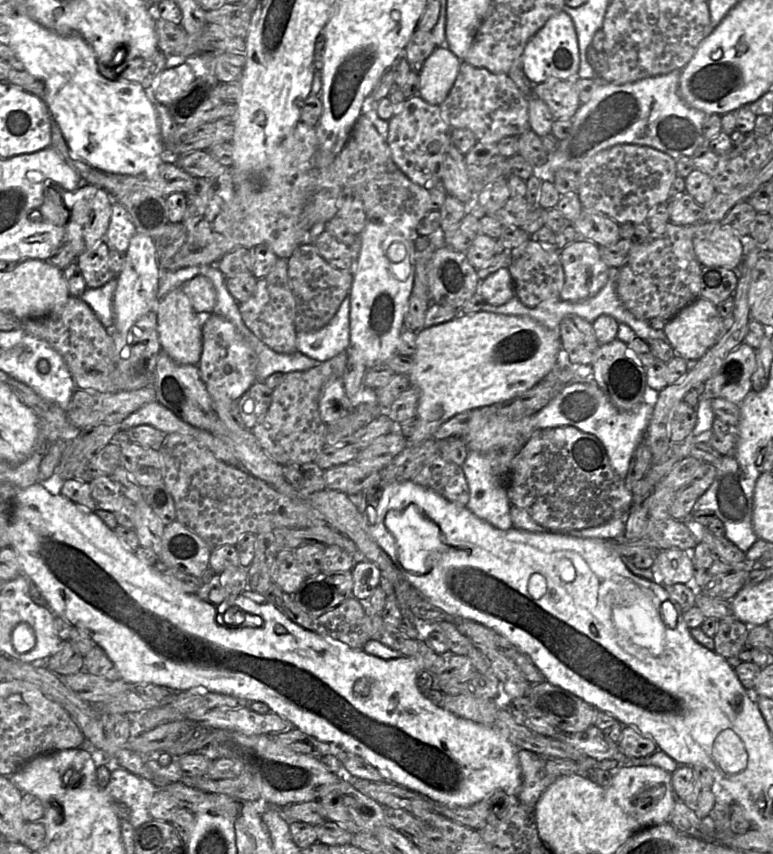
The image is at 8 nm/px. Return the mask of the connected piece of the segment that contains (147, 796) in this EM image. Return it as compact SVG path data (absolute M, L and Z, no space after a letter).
M107 763L107 766L110 768L111 777L105 789L115 801L119 801L129 808L129 822L134 829L137 829L151 820L149 806L158 788L148 780L134 775L116 764Z

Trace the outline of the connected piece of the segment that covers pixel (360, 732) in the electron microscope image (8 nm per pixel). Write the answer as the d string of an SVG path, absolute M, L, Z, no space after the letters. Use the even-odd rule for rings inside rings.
M37 482L19 489L12 508L9 527L11 547L15 551L22 568L22 574L29 577L40 589L47 600L51 611L64 618L70 625L83 630L93 643L101 647L117 668L120 679L130 685L154 684L172 692L185 692L190 689L205 689L239 698L245 701L263 702L272 713L281 716L294 727L316 737L317 739L338 745L354 753L374 766L385 780L415 791L424 797L448 807L467 807L502 790L508 795L518 796L522 784L521 768L517 755L517 747L495 726L481 725L469 719L459 717L441 705L430 701L416 685L416 676L426 670L423 657L402 656L394 659L382 659L370 655L362 649L354 649L348 645L307 630L291 621L273 603L262 594L246 588L236 596L223 600L219 604L204 601L196 593L181 590L180 584L159 569L159 565L148 565L141 561L95 513L79 507L61 494L51 494ZM235 607L242 613L240 625L224 626L218 623L217 614Z

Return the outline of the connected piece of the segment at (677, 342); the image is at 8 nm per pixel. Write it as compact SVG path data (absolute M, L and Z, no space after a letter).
M699 297L665 322L663 330L677 355L698 361L715 344L723 321L716 307Z

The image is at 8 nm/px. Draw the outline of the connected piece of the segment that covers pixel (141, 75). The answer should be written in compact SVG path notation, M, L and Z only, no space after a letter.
M118 49L112 56L96 58L99 72L112 81L136 82L144 90L149 89L153 81L166 69L167 56L157 51L148 58L125 58L125 51Z

